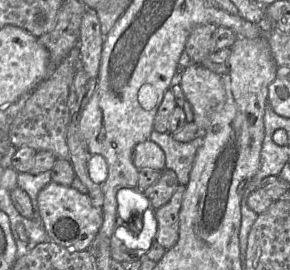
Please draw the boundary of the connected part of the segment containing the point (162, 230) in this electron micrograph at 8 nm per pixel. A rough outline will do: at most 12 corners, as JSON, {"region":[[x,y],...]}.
{"region":[[186,187],[155,211],[156,241],[166,250],[179,238],[179,213]]}

